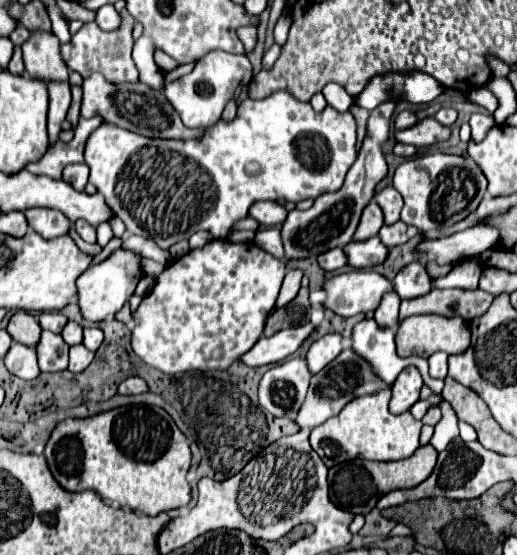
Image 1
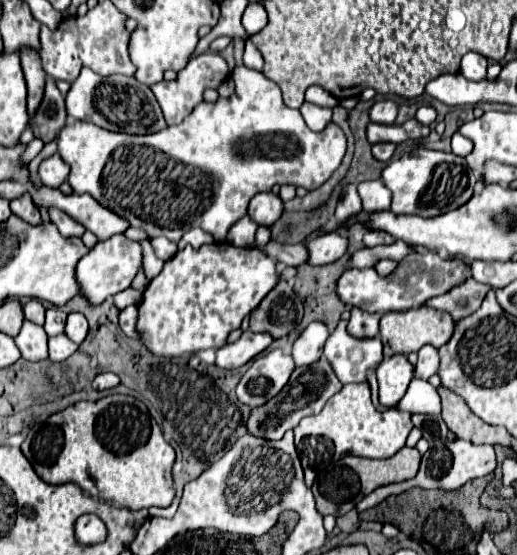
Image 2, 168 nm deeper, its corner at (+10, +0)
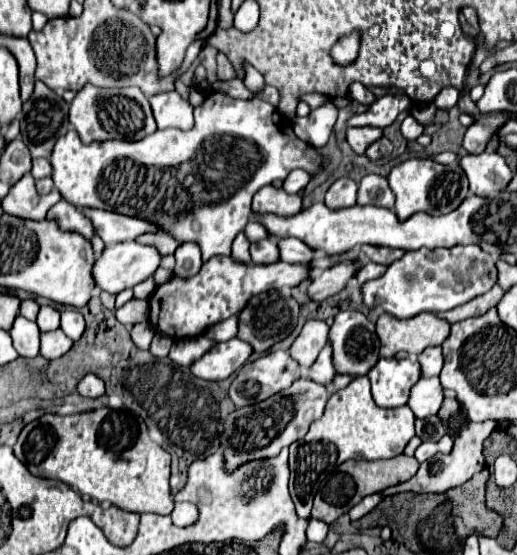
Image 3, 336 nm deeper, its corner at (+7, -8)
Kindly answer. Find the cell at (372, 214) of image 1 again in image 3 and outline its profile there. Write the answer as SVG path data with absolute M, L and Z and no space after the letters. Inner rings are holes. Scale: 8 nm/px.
M337 179L325 193L325 205L329 209L345 209L355 205L357 195L357 183L353 179Z

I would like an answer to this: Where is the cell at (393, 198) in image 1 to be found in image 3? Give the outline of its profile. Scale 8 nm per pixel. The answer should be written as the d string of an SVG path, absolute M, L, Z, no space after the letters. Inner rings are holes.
M365 175L359 183L357 191L357 205L375 205L375 207L387 207L393 209L395 195L381 175Z

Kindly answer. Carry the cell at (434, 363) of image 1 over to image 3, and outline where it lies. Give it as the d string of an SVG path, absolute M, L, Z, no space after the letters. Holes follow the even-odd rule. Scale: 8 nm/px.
M427 347L427 349L419 355L419 363L421 363L423 375L439 375L439 373L441 373L441 367L443 367L441 347Z

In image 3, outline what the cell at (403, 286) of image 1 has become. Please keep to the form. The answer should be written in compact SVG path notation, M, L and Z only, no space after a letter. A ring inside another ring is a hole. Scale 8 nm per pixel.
M365 261L365 263L355 271L353 277L359 281L359 285L363 285L363 283L367 283L367 281L371 281L371 279L381 277L381 275L385 273L385 269L387 269L387 267L381 267L381 265L377 265L377 263Z

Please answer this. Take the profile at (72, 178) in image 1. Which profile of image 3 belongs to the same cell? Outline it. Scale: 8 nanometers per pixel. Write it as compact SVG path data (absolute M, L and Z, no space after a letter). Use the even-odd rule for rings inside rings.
M33 159L31 161L31 175L35 177L35 179L41 179L41 177L47 177L47 175L51 175L51 167L49 167L49 161L47 159Z

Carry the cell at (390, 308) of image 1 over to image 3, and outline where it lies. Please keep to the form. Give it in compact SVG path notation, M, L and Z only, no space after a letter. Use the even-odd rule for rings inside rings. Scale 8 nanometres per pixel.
M341 311L329 327L329 343L333 347L333 367L341 375L367 375L379 361L379 339L375 325L361 311Z

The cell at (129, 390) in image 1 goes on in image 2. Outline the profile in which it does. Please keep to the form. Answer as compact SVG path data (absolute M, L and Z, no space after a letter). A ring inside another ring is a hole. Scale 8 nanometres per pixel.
M100 373L100 375L96 375L96 379L94 379L94 383L92 383L92 387L98 389L98 391L102 391L102 389L112 389L112 387L116 387L116 385L120 385L120 379L118 379L118 375L114 375L114 373Z

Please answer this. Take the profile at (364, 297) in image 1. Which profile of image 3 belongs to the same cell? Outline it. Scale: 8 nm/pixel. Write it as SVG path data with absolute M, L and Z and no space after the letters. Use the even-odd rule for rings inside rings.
M457 245L451 249L417 249L407 251L397 263L387 267L387 273L379 279L365 283L363 301L371 309L391 313L397 319L409 319L423 311L439 313L459 307L497 283L497 267L489 253L477 245Z

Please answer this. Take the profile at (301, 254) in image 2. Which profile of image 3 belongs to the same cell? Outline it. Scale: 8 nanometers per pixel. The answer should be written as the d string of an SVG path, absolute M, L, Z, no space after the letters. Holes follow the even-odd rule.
M261 239L257 243L251 243L249 253L251 253L251 261L257 265L267 265L277 261L277 245L273 239Z

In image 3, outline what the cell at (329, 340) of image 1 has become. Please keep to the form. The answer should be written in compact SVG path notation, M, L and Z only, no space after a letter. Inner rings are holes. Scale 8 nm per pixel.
M307 321L297 335L297 339L291 345L291 357L301 365L303 371L307 371L313 365L313 359L317 359L319 351L327 343L327 323L325 321Z

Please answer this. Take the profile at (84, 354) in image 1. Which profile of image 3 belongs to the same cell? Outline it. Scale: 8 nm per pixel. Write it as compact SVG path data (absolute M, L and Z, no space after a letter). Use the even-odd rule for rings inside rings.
M61 329L41 333L41 355L45 359L57 359L65 355L65 351L69 351L71 345L73 341Z

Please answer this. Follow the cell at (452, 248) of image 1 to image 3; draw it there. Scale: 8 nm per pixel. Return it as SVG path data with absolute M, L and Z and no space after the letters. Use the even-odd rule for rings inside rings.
M347 261L347 263L333 265L331 269L325 269L307 287L307 297L311 301L323 301L339 293L347 285L347 281L353 277L353 267L359 267L359 261Z

